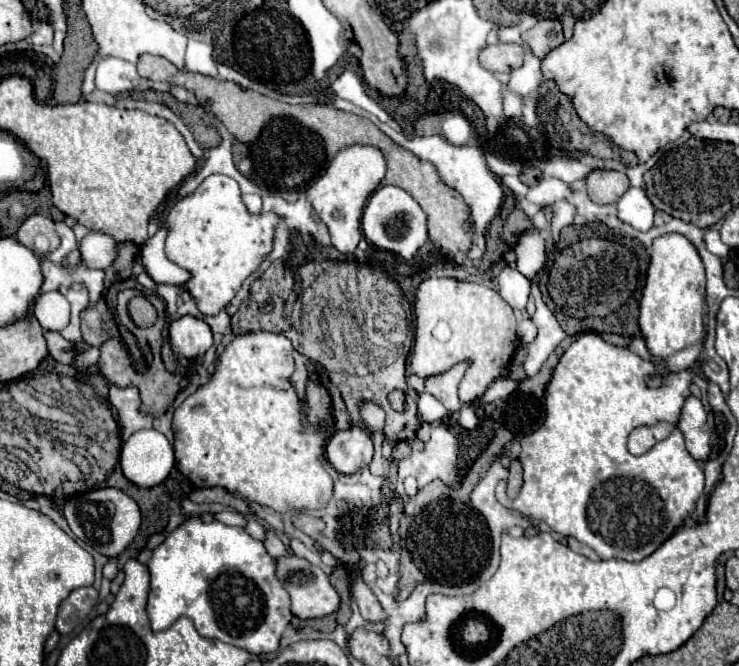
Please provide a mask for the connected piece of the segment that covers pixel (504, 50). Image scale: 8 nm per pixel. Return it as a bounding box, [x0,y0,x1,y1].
[480,43,522,73]

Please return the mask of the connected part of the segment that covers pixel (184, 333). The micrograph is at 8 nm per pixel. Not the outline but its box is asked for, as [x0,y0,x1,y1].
[170,315,214,359]

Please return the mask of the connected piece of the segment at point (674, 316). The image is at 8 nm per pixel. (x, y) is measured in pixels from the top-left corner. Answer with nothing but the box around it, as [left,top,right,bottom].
[638,233,706,373]

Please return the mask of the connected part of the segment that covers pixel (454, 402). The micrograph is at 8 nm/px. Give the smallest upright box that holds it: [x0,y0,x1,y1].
[426,361,470,411]

